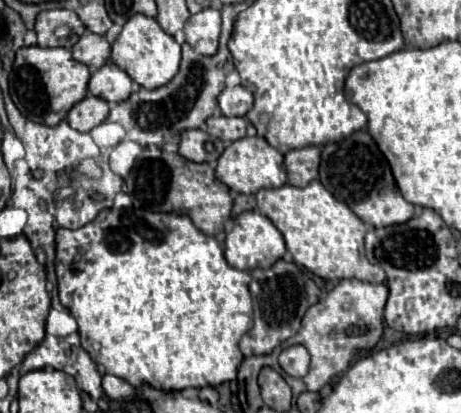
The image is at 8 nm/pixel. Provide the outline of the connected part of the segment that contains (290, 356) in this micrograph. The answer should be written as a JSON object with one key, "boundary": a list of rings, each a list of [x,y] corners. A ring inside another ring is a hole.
{"boundary":[[[301,344],[289,346],[289,348],[285,348],[285,350],[279,354],[279,364],[281,364],[281,368],[290,376],[305,376],[310,366],[309,352],[307,352],[305,346],[301,346]]]}

